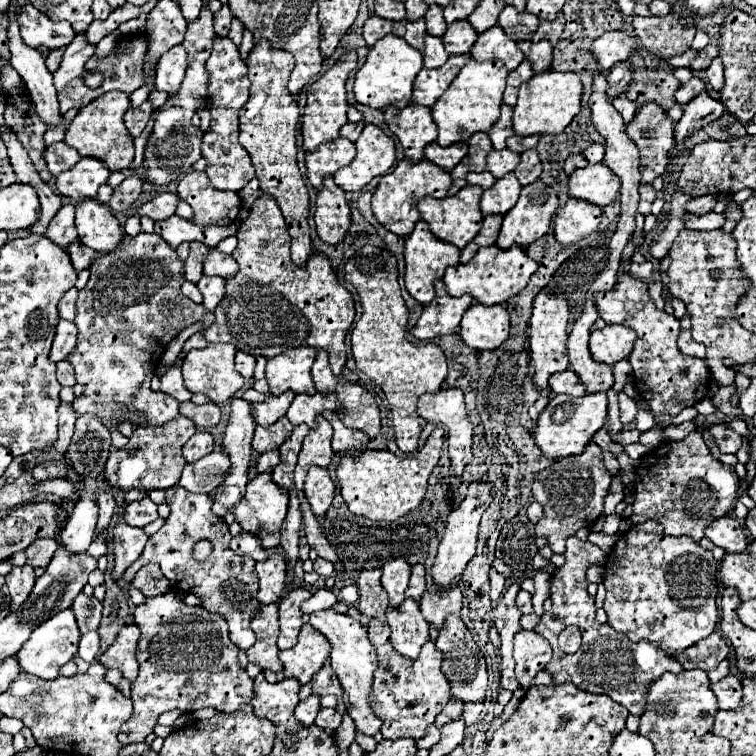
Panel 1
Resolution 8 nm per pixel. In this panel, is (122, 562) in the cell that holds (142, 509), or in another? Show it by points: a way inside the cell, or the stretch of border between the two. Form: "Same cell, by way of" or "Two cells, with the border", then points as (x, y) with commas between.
Two cells, with the border (123, 510), (125, 522), (129, 526), (143, 529)

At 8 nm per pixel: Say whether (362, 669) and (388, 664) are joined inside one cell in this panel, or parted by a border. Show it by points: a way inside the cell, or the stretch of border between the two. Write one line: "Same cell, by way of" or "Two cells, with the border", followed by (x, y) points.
Two cells, with the border (368, 629), (368, 637), (377, 651), (378, 662), (373, 676), (372, 690), (368, 697), (368, 703), (371, 705), (371, 708)

